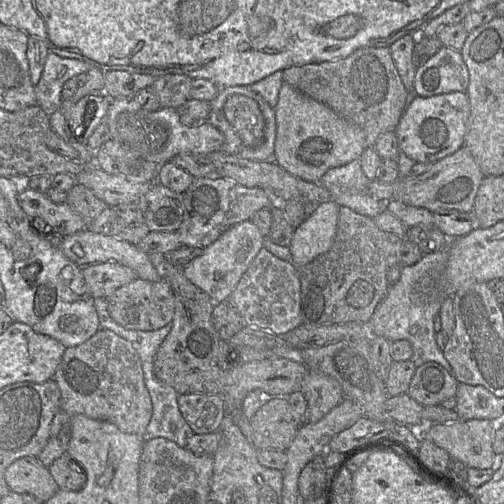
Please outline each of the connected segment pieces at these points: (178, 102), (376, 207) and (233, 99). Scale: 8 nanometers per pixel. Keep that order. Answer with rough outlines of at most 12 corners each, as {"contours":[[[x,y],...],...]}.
{"contours":[[[183,74],[155,78],[149,88],[160,108],[190,99],[192,80]],[[360,159],[320,179],[339,206],[373,218],[385,203],[369,194]],[[232,95],[224,112],[245,146],[262,143],[265,120],[254,99]]]}

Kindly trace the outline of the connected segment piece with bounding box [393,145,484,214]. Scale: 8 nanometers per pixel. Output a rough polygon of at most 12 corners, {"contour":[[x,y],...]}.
{"contour":[[463,145],[419,176],[399,177],[393,199],[471,213],[484,178]]}

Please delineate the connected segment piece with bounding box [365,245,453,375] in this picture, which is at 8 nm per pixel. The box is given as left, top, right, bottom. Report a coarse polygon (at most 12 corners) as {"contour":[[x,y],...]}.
{"contour":[[448,245],[389,287],[370,336],[407,340],[412,363],[453,369],[436,344]]}

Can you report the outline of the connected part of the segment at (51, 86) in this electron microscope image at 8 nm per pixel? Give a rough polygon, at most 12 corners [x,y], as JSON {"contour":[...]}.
{"contour":[[53,52],[34,88],[47,116],[59,109],[64,83],[93,66]]}

